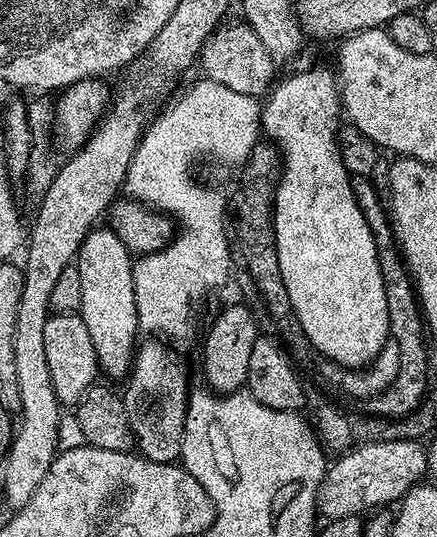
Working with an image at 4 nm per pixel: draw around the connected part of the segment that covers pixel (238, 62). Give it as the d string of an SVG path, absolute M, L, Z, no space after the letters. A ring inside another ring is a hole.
M222 23L221 27L205 41L199 53L199 68L202 68L204 79L214 80L231 90L239 90L239 94L248 96L264 97L272 89L275 83L275 65L271 54L267 54L267 46L251 30L248 24Z

